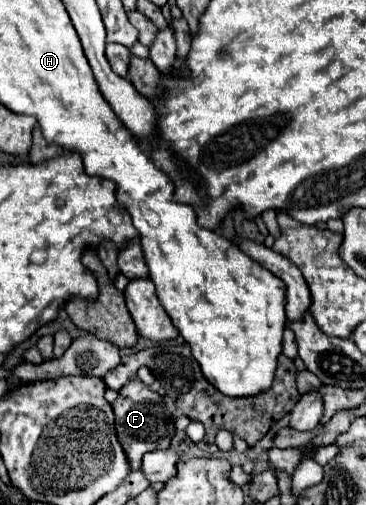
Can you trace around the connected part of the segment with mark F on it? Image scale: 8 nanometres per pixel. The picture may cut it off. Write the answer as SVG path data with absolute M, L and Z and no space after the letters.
M139 379L129 381L125 387L121 387L119 397L111 403L115 411L115 431L117 439L129 459L131 469L141 467L141 457L147 451L167 449L171 445L171 439L175 435L173 417L167 413L163 397L159 397L155 391L151 391L147 385L143 385Z

